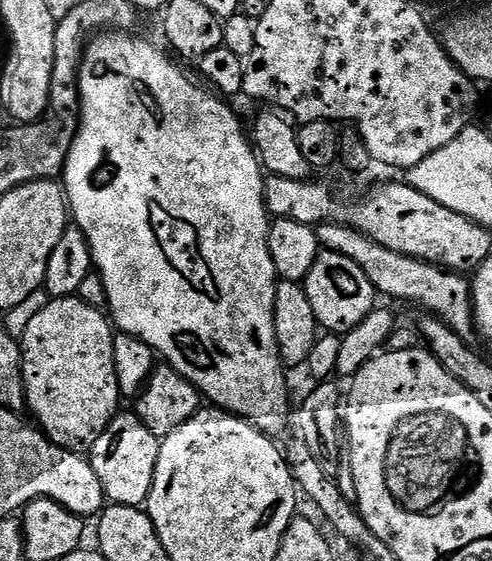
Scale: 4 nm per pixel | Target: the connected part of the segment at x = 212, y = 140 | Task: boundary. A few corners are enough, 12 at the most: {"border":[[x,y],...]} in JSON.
{"border":[[100,32],[62,175],[115,329],[289,429],[265,171]]}

